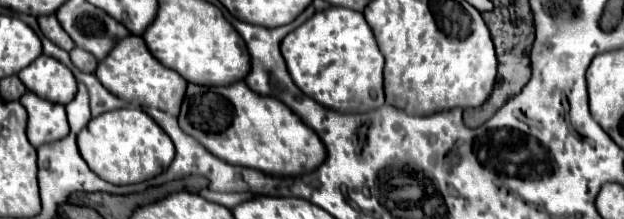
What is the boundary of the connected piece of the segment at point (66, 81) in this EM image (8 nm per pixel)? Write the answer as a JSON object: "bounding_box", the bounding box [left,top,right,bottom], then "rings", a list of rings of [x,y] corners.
{"bounding_box":[19,54,77,104],"rings":[[[41,54],[19,74],[19,80],[27,86],[29,92],[39,94],[39,98],[47,98],[57,104],[67,104],[77,94],[77,80],[67,66],[59,60]]]}

